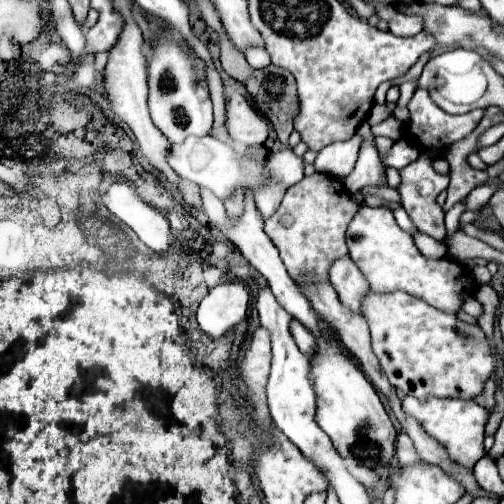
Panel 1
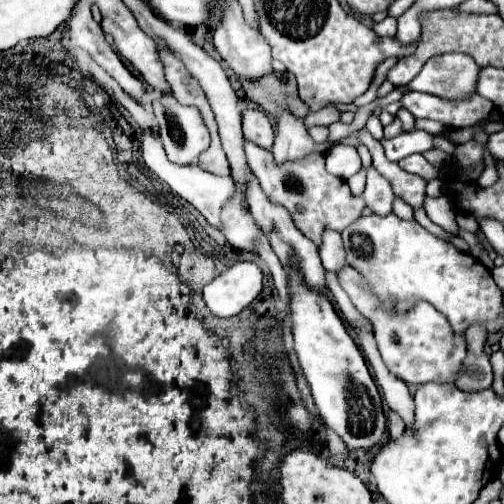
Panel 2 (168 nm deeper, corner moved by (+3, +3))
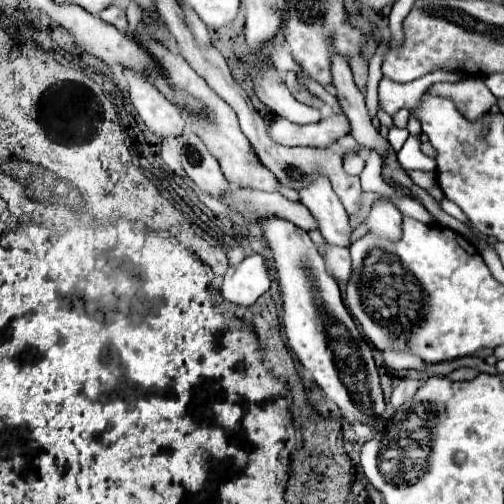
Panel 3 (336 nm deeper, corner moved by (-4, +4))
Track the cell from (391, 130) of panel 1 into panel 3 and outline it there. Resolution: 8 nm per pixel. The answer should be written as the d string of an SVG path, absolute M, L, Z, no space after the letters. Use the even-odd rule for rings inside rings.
M431 72L423 78L413 80L409 84L395 84L387 78L379 82L379 102L389 116L393 116L399 108L416 109L421 104L421 96L433 82L441 80L461 80L461 76L445 74L445 72Z

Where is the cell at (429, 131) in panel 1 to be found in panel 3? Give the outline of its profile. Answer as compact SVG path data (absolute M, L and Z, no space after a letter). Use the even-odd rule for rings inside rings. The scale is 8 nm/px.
M465 78L455 84L437 82L427 92L453 100L453 104L467 120L477 120L479 116L487 114L487 110L497 101L481 78Z

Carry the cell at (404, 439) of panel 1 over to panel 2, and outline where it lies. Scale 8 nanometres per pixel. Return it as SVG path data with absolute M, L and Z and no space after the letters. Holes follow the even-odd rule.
M388 413L388 431L390 431L390 437L392 439L398 439L400 433L404 433L404 421L400 421L400 417L396 417L396 413Z

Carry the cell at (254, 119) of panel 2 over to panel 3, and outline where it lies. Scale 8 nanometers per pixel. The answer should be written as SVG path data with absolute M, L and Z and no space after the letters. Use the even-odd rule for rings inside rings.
M343 114L323 118L315 124L297 126L289 120L275 120L267 128L273 142L281 146L313 146L313 148L327 148L337 138L345 136L349 132L347 118Z

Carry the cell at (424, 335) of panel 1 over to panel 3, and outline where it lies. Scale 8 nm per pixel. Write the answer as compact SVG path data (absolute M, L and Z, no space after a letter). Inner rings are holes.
M327 244L325 262L327 262L327 266L331 268L331 274L337 280L349 282L349 276L351 276L351 258L349 258L349 250L347 248L331 248Z

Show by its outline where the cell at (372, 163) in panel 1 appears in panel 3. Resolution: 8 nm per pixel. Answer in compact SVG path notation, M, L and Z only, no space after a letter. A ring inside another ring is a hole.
M379 200L373 204L367 218L369 232L383 236L387 240L399 240L401 236L401 212L389 200Z

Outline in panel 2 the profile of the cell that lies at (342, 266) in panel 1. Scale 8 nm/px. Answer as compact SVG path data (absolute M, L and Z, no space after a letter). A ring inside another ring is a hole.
M324 229L322 233L322 243L320 243L320 259L324 269L338 273L346 265L346 253L342 245L342 237L338 231Z

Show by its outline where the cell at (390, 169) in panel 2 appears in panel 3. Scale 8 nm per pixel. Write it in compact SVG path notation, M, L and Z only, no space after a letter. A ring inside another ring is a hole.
M335 56L331 72L333 72L333 86L337 88L337 100L351 124L353 138L359 144L375 150L381 156L383 166L387 166L385 160L387 160L387 152L389 152L389 142L375 128L375 124L367 112L367 106L365 106L365 96L355 86L351 68L345 64L345 58Z

